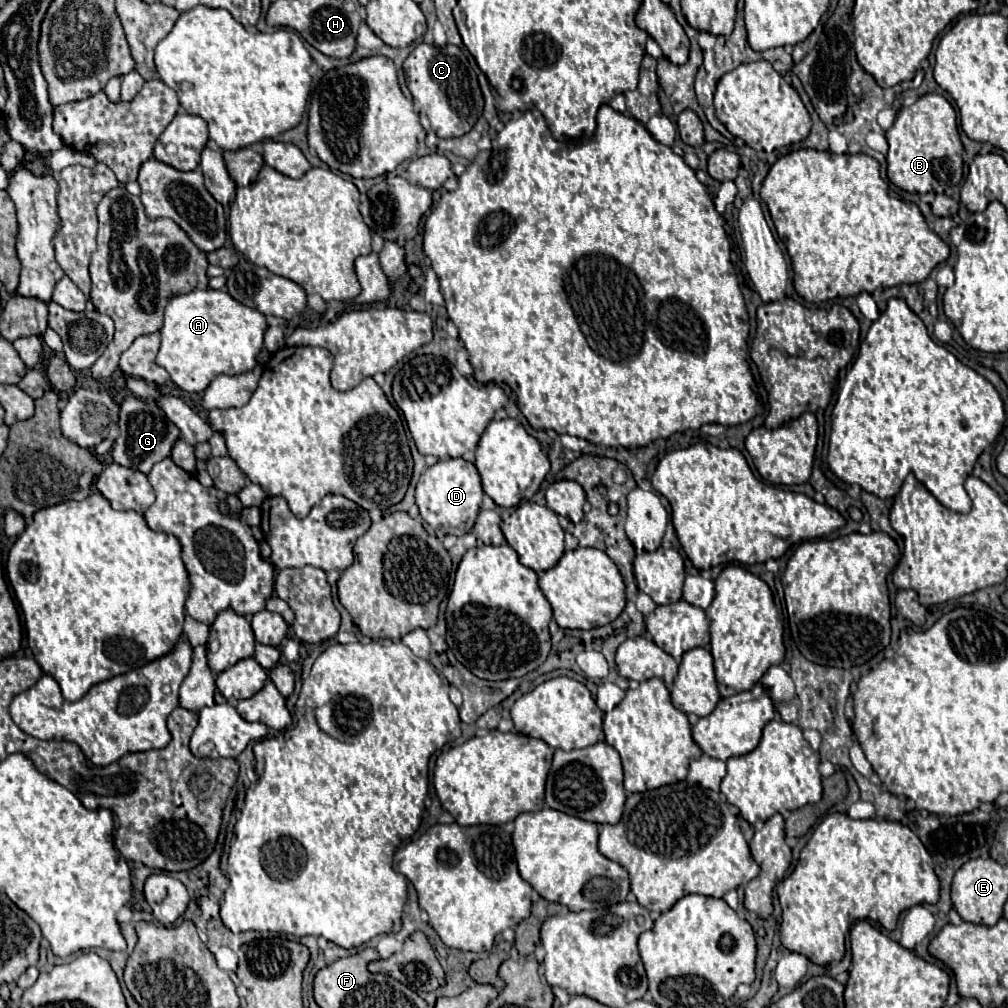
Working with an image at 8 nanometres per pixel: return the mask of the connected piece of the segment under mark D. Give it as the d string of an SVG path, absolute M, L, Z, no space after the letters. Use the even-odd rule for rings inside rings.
M450 458L450 460L438 460L434 466L430 466L418 480L416 486L416 504L420 508L420 516L426 524L426 528L436 534L440 540L446 534L464 536L470 532L470 528L476 522L480 504L482 504L482 484L478 470L472 462L466 462L462 458Z

